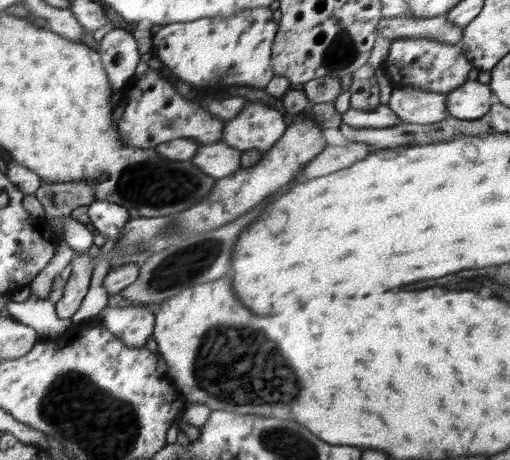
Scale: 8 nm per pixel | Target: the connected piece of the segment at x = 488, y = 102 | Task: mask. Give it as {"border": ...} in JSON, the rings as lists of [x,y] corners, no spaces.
{"border":[[[468,80],[446,94],[446,112],[453,118],[474,120],[488,113],[493,101],[494,94],[488,85]]]}

